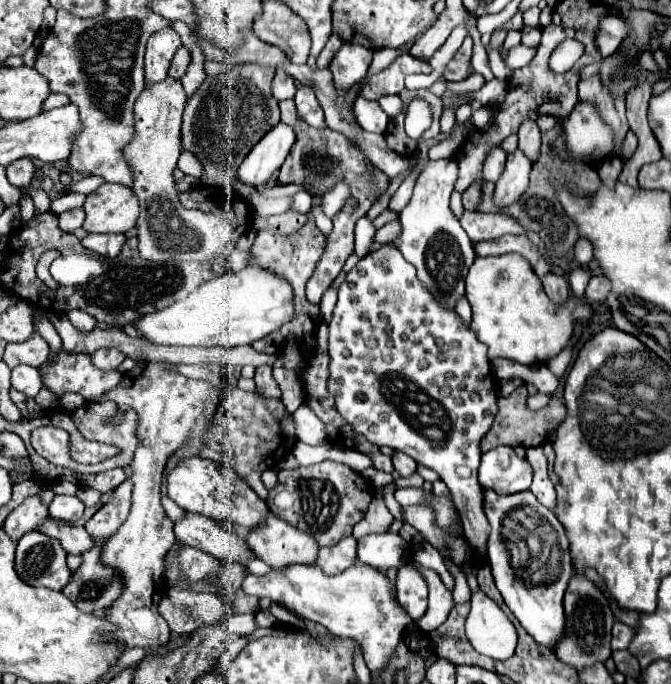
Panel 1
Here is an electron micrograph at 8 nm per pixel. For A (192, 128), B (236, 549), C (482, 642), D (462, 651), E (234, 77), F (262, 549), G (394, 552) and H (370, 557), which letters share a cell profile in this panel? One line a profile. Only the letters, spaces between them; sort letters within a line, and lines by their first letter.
A E
B
C
D
F
G H

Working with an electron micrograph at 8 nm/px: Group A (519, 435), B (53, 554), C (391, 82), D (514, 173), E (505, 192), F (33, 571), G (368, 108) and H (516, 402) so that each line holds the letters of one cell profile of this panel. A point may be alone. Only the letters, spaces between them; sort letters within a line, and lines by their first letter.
A H
B F
C
D E
G

